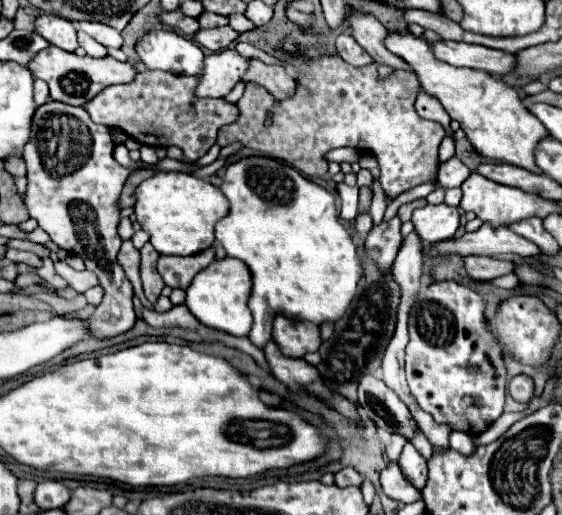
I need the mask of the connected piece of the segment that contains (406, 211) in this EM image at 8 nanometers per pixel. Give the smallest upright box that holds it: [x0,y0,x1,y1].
[398,198,426,222]

